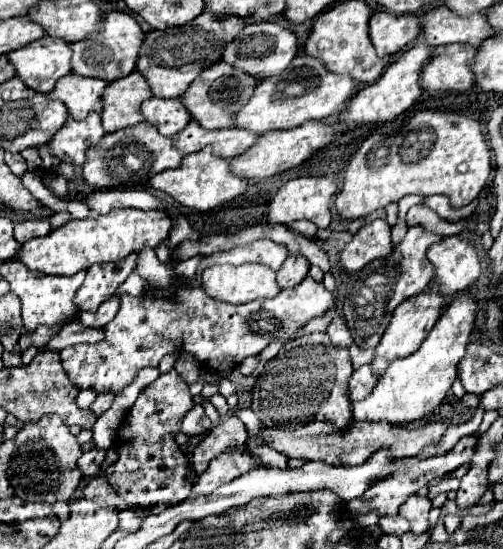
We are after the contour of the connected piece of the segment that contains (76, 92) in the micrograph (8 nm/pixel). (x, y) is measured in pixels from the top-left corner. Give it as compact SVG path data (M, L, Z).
M76 73L66 75L66 79L60 79L54 87L54 91L50 91L50 99L58 99L68 107L68 113L72 115L72 119L80 121L84 119L90 111L102 113L104 109L104 89L106 89L106 81L102 79L94 79L94 77L82 77Z

